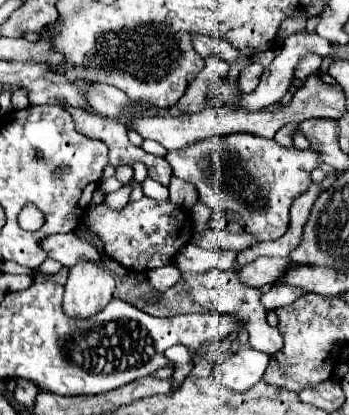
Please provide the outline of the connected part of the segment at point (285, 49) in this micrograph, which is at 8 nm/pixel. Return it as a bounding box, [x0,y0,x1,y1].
[240,32,332,110]

